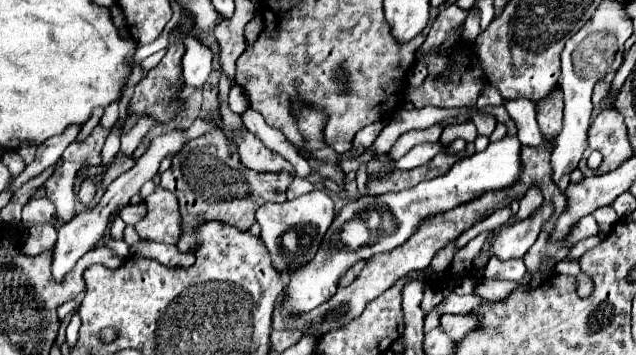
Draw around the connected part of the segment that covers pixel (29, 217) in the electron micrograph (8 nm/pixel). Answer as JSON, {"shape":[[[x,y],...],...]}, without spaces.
{"shape":[[[33,198],[23,208],[23,220],[21,220],[21,224],[23,226],[33,226],[33,224],[51,222],[53,218],[55,218],[53,202],[49,202],[49,198]]]}

